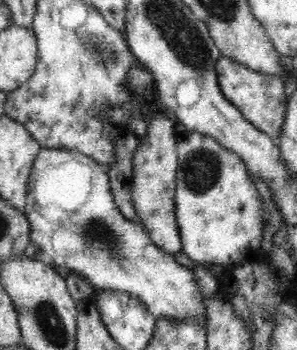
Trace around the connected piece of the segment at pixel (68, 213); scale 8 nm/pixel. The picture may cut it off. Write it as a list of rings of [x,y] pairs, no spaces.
[[[41,148],[34,159],[29,176],[24,213],[30,223],[30,242],[53,259],[58,270],[79,273],[94,288],[106,292],[119,290],[139,298],[157,318],[197,320],[206,325],[206,302],[196,284],[193,270],[181,266],[173,254],[162,252],[157,257],[147,257],[145,249],[152,243],[144,227],[128,220],[116,207],[112,198],[109,174],[106,167],[77,150]]]

